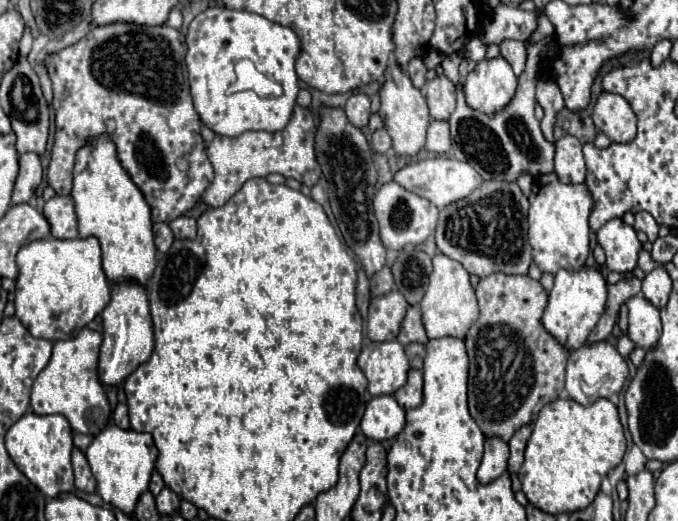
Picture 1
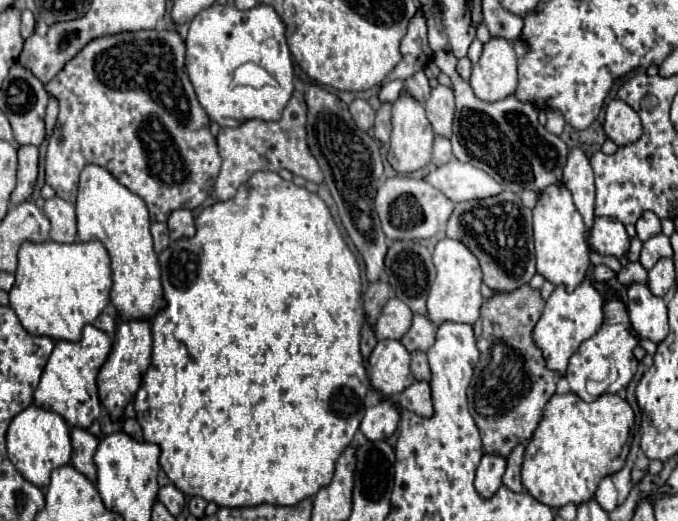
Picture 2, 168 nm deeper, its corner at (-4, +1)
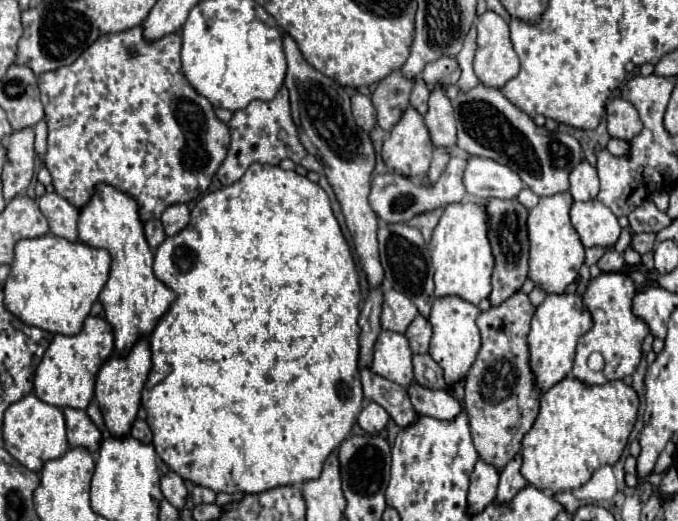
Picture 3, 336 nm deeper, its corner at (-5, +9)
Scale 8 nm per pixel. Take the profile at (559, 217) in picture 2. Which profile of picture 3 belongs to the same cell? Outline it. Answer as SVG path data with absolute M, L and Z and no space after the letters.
M557 193L551 197L541 197L537 207L529 211L529 279L545 293L563 293L565 287L575 281L585 261L585 247L569 221L571 203L573 197L569 193Z

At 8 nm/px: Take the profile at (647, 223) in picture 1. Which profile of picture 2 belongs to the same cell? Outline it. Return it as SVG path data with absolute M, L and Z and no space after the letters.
M646 211L646 213L636 221L636 231L638 231L638 237L640 237L642 241L648 241L650 237L662 233L660 219L658 219L652 211Z

